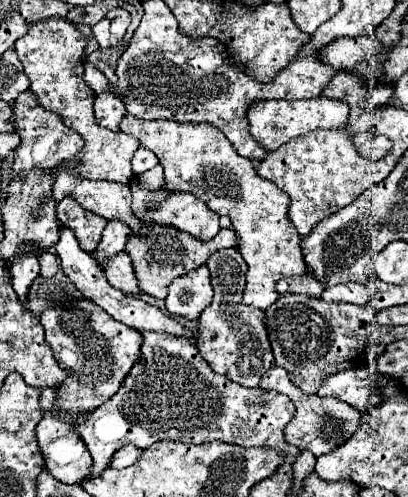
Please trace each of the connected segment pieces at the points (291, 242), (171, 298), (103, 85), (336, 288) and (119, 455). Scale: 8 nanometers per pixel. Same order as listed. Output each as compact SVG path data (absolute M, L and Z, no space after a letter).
M125 113L119 123L123 133L133 135L141 147L151 149L165 169L165 183L171 191L189 191L203 199L217 215L229 215L239 237L239 253L249 265L243 303L267 309L277 301L275 283L287 275L303 275L307 271L301 235L287 217L289 197L271 181L257 175L253 163L235 153L229 139L209 123L179 121L141 121Z
M201 265L201 269L185 273L185 277L177 277L177 281L171 281L165 307L171 315L197 319L201 311L211 303L211 299L213 289L209 269L207 265Z
M85 61L85 83L87 83L95 93L113 91L111 85L107 83L107 79L101 75L101 71L97 71L89 61Z
M341 283L341 285L329 285L323 289L321 299L325 301L347 301L355 305L367 305L371 299L371 289L367 289L361 283Z
M125 445L125 447L121 447L121 449L113 455L113 459L111 459L111 467L113 467L113 469L129 467L129 465L133 465L135 461L139 461L141 453L143 453L143 449L135 447L135 445Z

